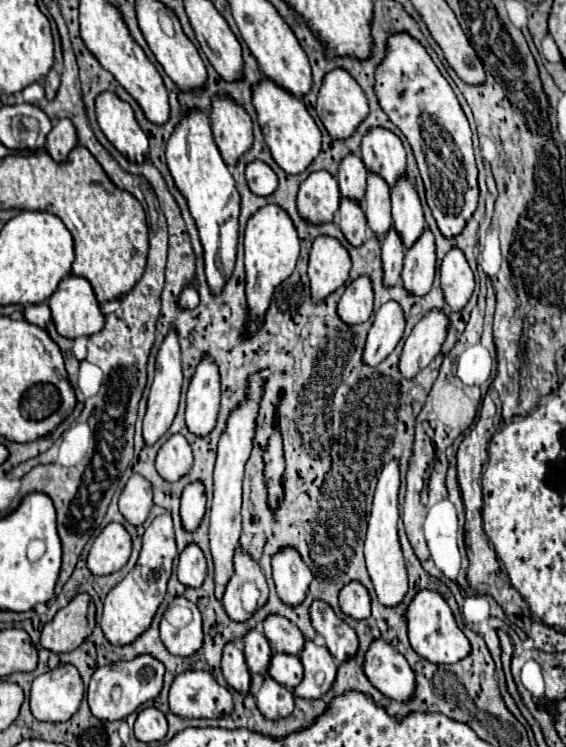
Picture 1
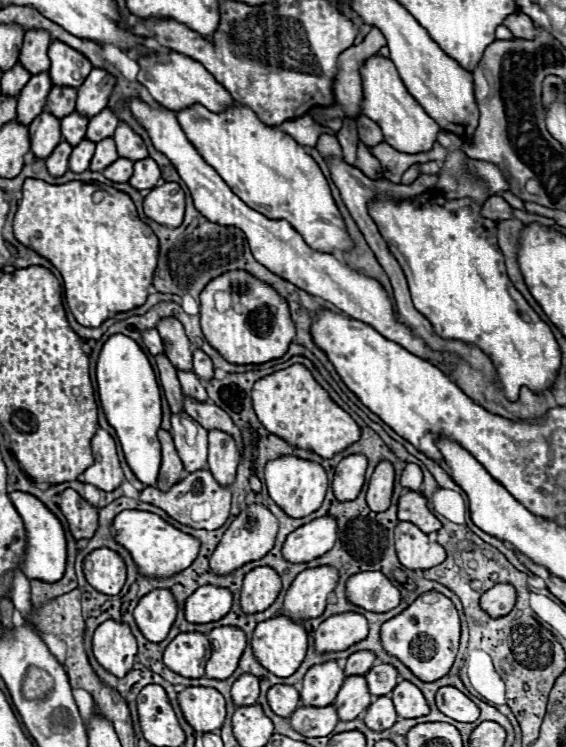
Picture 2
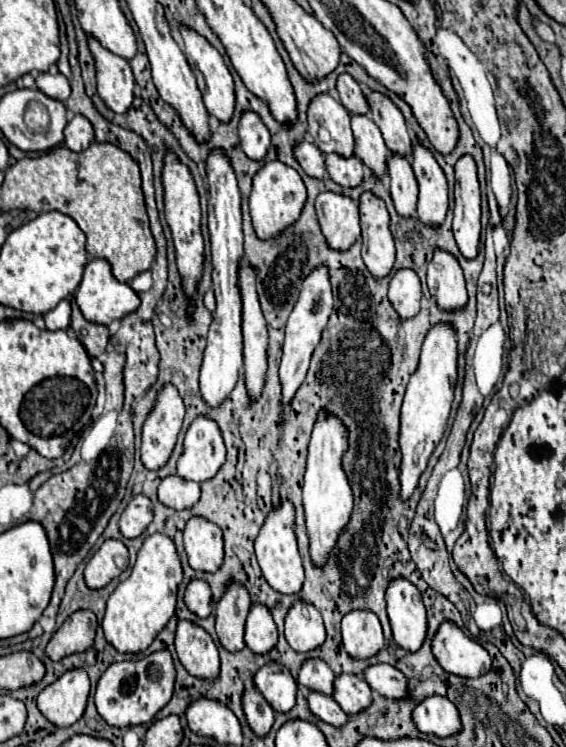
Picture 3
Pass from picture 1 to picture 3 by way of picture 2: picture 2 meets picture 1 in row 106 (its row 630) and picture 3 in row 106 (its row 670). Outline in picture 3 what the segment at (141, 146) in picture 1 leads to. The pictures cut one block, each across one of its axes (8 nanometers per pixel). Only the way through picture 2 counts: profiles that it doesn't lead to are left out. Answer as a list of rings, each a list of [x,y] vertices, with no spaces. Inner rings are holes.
[[[88,36],[88,48],[96,60],[96,82],[100,98],[116,114],[124,114],[134,98],[134,74],[128,60],[108,52],[92,36]]]

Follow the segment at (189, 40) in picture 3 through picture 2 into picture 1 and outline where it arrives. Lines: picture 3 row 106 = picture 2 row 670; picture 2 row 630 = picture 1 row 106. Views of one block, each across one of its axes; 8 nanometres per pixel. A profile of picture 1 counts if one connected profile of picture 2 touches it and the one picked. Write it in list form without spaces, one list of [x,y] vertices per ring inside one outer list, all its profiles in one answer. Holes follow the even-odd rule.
[[[214,96],[210,108],[212,132],[216,146],[226,164],[236,164],[238,158],[252,146],[252,120],[242,104],[230,96]]]

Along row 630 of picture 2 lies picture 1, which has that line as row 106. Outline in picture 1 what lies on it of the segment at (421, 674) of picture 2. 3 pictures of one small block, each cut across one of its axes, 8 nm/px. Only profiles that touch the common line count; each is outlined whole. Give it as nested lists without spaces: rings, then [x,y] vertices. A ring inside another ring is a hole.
[[[392,32],[386,40],[386,56],[376,66],[374,92],[380,108],[402,130],[414,150],[418,170],[426,184],[428,206],[442,234],[458,234],[476,210],[478,170],[472,150],[472,132],[454,90],[418,40],[406,32]]]

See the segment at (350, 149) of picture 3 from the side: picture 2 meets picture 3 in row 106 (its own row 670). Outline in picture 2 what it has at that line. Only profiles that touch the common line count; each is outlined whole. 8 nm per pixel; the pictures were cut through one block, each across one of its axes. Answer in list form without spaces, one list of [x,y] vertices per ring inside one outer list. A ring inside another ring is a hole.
[[[336,660],[312,666],[302,682],[300,698],[306,706],[328,706],[334,702],[344,682],[344,668]]]

